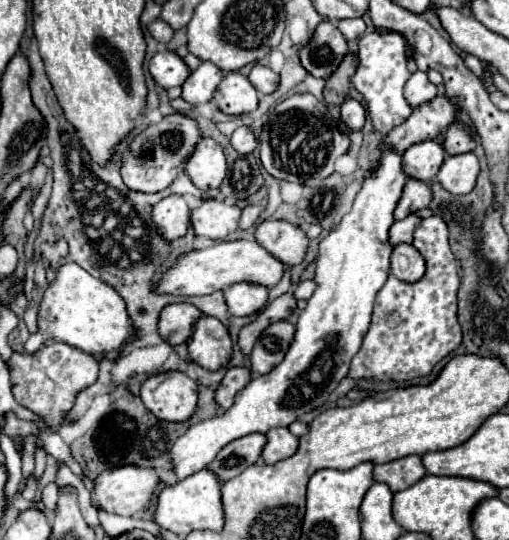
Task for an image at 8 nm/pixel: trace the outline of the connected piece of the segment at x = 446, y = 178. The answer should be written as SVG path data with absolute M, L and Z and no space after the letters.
M472 151L462 155L448 155L436 179L450 193L470 193L470 189L474 189L476 185L478 171L480 171L478 157Z

